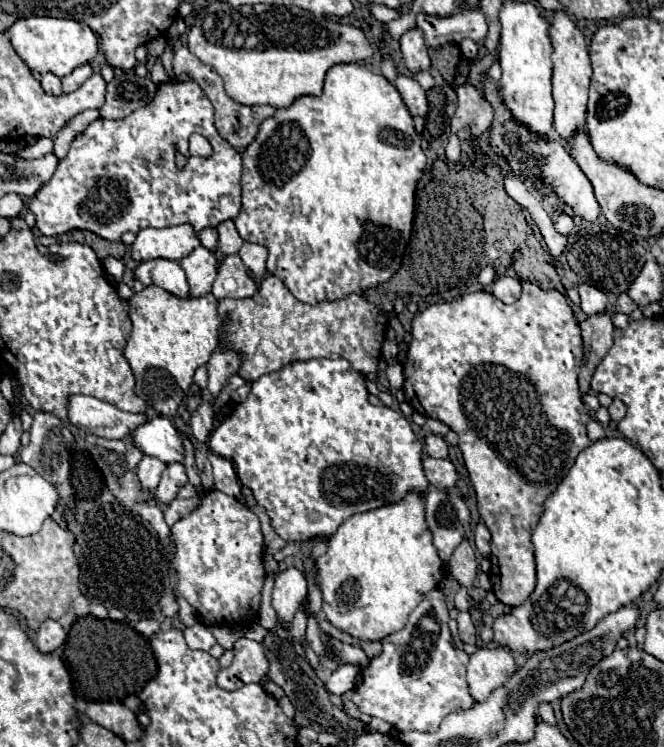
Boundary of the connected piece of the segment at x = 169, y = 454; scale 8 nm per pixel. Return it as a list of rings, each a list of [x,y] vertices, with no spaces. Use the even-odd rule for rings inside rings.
[[[154,417],[134,431],[136,447],[164,463],[184,463],[184,443],[170,419]]]

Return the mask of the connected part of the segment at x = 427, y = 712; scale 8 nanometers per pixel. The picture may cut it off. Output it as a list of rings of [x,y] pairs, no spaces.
[[[432,589],[410,613],[406,627],[382,639],[382,655],[372,659],[370,665],[362,671],[362,679],[356,685],[352,697],[354,705],[366,715],[380,717],[392,723],[398,731],[436,731],[436,727],[448,713],[472,707],[474,699],[470,697],[466,683],[468,655],[462,649],[452,647],[450,639],[452,635],[448,629],[448,607],[444,601],[444,593],[440,589]]]

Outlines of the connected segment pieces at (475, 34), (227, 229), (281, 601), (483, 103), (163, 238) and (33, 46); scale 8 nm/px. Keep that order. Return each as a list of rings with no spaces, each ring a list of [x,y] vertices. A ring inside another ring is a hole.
[[[460,11],[450,17],[416,15],[416,27],[424,33],[428,48],[438,49],[444,43],[460,43],[464,37],[480,41],[486,37],[488,25],[482,11]]]
[[[224,221],[224,223],[220,223],[216,229],[218,229],[218,233],[220,233],[220,239],[218,239],[218,251],[216,251],[218,261],[220,261],[224,255],[238,253],[244,241],[242,241],[242,237],[240,237],[238,231],[236,231],[234,221]]]
[[[288,567],[282,571],[274,581],[274,593],[272,593],[272,607],[278,615],[278,619],[286,621],[284,627],[290,627],[290,621],[298,609],[298,603],[308,593],[306,577],[300,569]]]
[[[464,83],[456,89],[458,95],[458,109],[454,113],[454,117],[450,119],[450,125],[470,125],[472,129],[472,137],[476,139],[478,135],[482,135],[488,125],[494,119],[494,109],[492,105],[484,99],[482,91],[470,83]]]
[[[174,225],[174,227],[166,227],[166,229],[144,229],[136,235],[136,241],[132,245],[132,259],[142,263],[142,261],[150,261],[150,259],[172,259],[172,261],[180,261],[186,255],[190,255],[196,247],[200,245],[196,233],[192,231],[192,227],[188,225]]]
[[[30,17],[18,19],[10,29],[10,41],[18,57],[38,73],[54,73],[64,77],[84,63],[92,63],[98,55],[98,37],[96,33],[78,21],[72,19],[54,19],[54,17]]]

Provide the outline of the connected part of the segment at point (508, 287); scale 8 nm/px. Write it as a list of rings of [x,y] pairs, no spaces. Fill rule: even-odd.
[[[502,275],[496,277],[492,289],[490,289],[502,303],[514,303],[520,299],[522,295],[522,283],[518,277],[510,277],[510,275]]]

